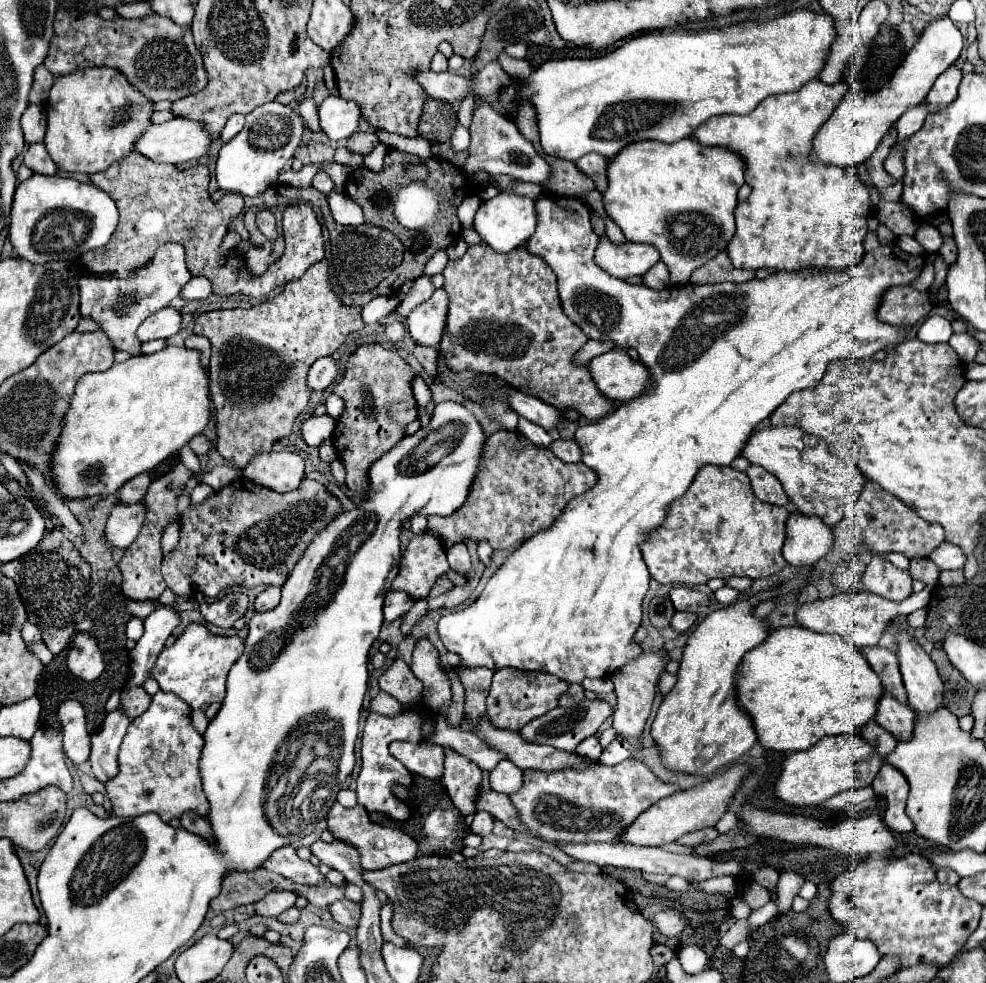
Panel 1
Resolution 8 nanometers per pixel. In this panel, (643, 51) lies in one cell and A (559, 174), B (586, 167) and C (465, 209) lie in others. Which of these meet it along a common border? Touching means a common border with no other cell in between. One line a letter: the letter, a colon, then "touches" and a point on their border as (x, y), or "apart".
A: touches (559, 157)
B: touches (593, 152)
C: apart

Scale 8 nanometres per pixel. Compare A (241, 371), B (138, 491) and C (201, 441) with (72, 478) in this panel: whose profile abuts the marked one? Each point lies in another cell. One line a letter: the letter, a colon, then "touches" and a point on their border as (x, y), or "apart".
A: touches (210, 392)
B: touches (129, 479)
C: touches (195, 436)

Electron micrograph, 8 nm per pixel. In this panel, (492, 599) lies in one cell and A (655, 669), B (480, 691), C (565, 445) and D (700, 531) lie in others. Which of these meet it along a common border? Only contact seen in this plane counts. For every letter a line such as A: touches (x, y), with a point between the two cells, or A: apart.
A: touches (624, 664)
B: touches (477, 666)
C: touches (578, 447)
D: touches (668, 510)

